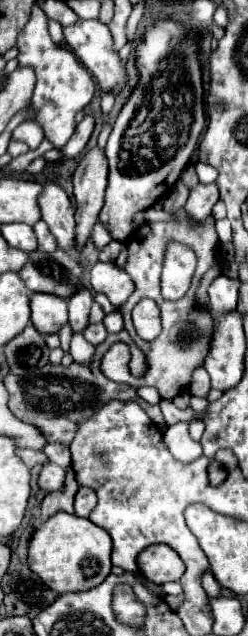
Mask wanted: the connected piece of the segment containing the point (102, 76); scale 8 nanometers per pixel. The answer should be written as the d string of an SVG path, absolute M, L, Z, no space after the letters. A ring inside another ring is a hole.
M77 20L73 26L63 28L65 42L71 48L71 52L79 58L79 62L95 76L101 92L113 92L119 94L127 84L127 70L125 62L119 58L119 52L113 48L113 38L109 32L109 26L101 20Z

